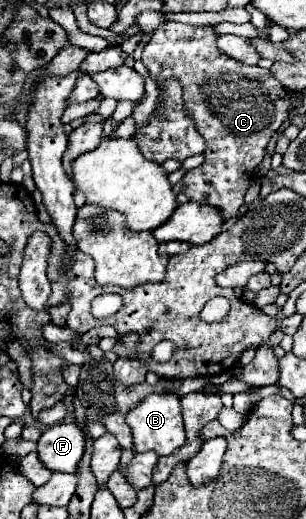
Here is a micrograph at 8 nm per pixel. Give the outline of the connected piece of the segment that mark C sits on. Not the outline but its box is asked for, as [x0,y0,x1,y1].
[142,21,290,221]

